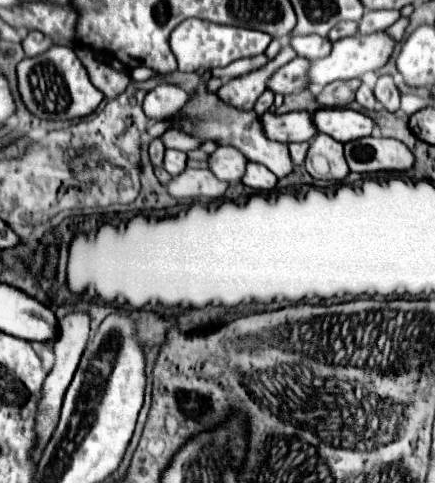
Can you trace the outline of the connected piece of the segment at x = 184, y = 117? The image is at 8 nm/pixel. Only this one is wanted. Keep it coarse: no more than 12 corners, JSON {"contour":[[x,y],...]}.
{"contour":[[206,73],[176,115],[160,119],[200,141],[216,141],[292,171],[284,143],[264,135],[258,113],[208,91]]}

